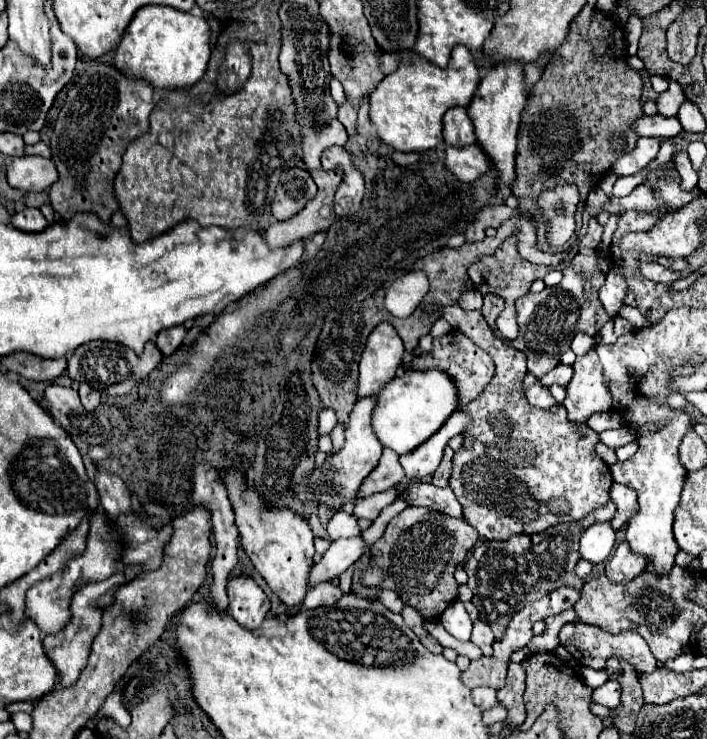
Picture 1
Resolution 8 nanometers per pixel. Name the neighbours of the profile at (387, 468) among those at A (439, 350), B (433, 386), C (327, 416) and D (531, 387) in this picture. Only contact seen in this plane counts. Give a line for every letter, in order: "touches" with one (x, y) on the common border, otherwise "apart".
A: apart
B: touches (392, 449)
C: apart
D: apart

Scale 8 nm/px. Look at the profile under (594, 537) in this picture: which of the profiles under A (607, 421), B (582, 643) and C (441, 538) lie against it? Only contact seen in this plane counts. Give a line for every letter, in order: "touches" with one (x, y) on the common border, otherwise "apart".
A: apart
B: apart
C: apart

